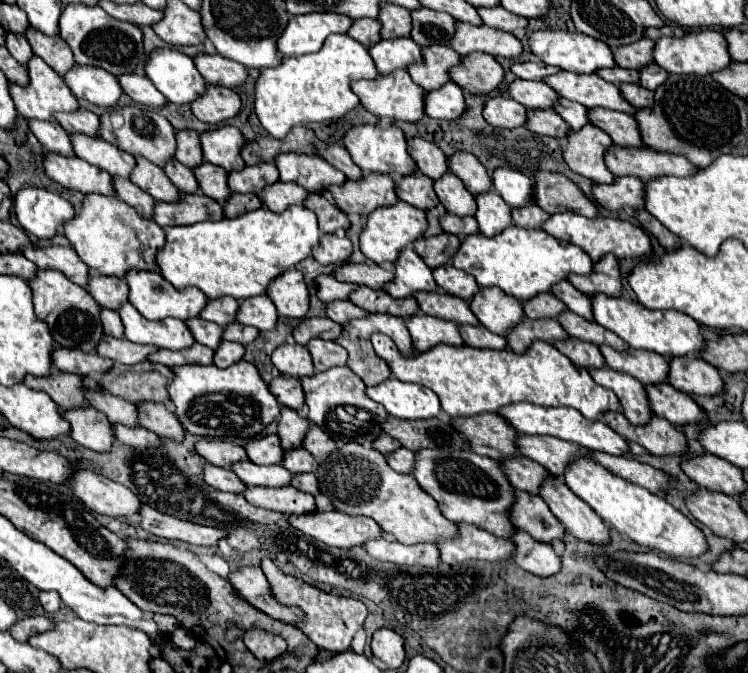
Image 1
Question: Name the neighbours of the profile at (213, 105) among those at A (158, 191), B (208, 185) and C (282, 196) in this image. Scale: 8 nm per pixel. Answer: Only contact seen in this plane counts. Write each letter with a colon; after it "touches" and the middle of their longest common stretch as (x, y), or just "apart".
A: apart
B: apart
C: apart

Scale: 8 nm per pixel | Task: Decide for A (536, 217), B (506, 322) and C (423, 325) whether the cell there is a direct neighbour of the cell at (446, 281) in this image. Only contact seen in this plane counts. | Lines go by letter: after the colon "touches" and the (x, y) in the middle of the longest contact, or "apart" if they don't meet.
A: apart
B: touches (474, 294)
C: apart

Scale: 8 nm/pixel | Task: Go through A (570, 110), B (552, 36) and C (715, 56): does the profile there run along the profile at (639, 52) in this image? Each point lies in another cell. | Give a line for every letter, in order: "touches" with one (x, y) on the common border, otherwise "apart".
A: apart
B: touches (613, 57)
C: touches (652, 51)

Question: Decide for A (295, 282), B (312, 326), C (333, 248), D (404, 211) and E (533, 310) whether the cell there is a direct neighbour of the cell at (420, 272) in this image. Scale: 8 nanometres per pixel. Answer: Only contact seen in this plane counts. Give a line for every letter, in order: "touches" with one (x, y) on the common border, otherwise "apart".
A: apart
B: apart
C: apart
D: touches (400, 251)
E: apart

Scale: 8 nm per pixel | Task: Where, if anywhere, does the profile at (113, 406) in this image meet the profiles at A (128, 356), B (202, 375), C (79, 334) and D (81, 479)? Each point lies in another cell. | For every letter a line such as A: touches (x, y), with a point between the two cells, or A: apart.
A: apart
B: apart
C: apart
D: apart

